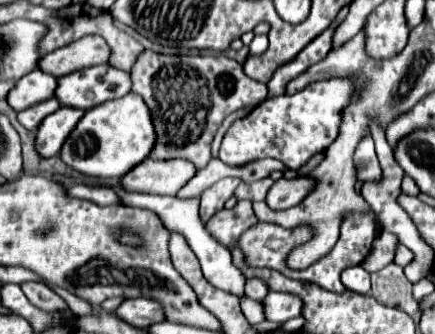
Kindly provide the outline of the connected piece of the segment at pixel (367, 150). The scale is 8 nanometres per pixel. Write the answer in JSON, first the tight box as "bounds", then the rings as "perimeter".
{"bounds":[356,137,382,183],"perimeter":[[[366,137],[366,141],[360,141],[360,145],[356,147],[356,171],[360,181],[378,183],[382,179],[382,169],[376,159],[372,137]]]}

